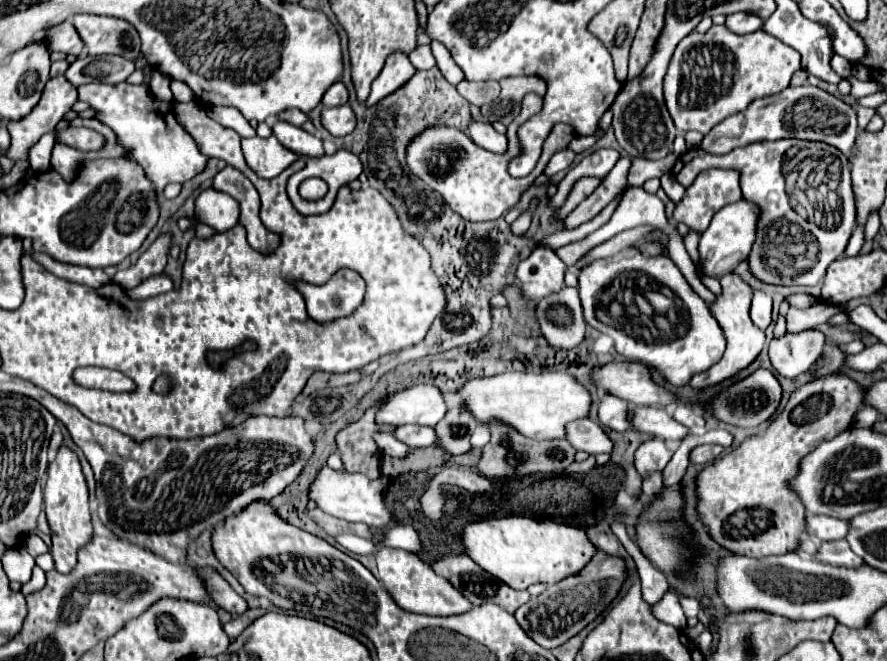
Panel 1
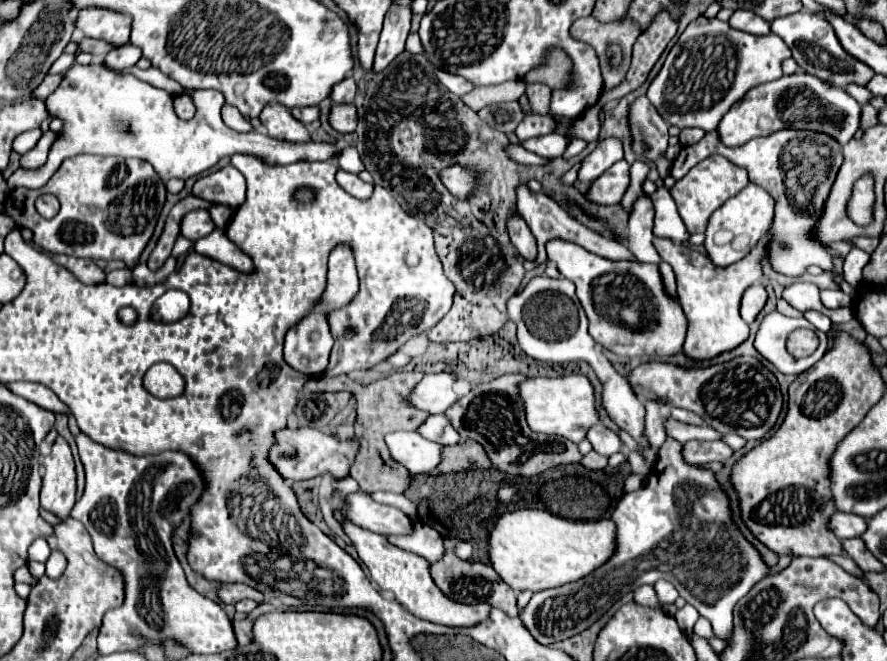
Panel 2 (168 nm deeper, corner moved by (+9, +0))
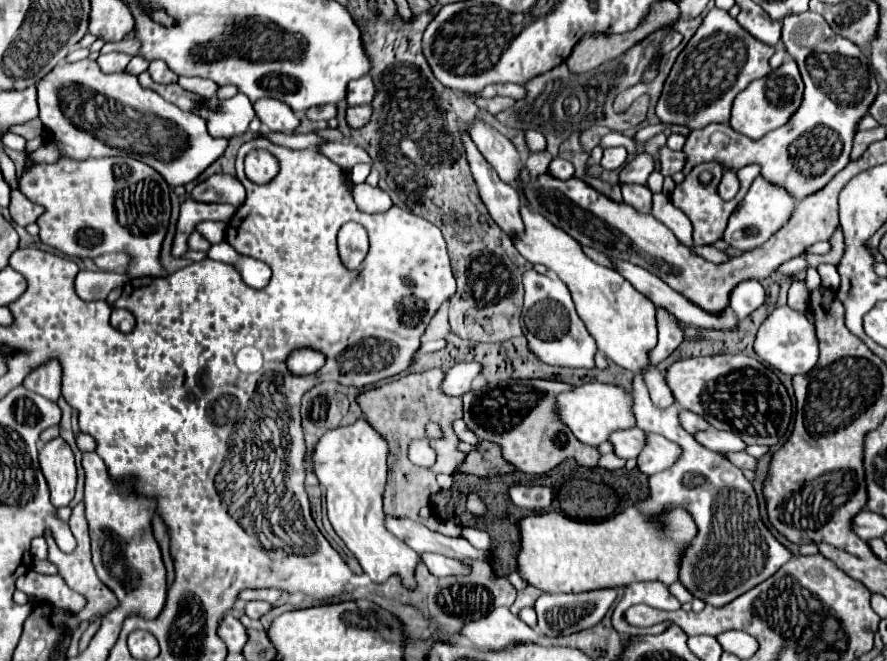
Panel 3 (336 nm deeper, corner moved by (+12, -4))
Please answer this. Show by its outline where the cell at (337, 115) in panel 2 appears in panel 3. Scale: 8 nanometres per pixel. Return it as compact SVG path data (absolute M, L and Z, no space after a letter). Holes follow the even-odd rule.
M370 105L348 107L348 109L346 109L346 121L348 121L348 125L350 125L352 129L360 129L362 125L366 125L366 123L368 123L370 113L372 113Z

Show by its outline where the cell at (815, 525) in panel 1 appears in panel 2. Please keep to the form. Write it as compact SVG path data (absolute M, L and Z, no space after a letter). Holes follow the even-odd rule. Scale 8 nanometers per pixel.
M837 511L831 517L831 529L839 539L849 539L849 537L861 537L863 531L867 531L867 519L855 513L841 513Z

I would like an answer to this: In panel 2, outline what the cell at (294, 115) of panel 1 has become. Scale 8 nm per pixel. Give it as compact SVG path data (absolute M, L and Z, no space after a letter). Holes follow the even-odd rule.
M301 107L301 109L293 109L291 111L295 115L295 119L299 119L301 123L313 123L315 119L319 119L319 107Z

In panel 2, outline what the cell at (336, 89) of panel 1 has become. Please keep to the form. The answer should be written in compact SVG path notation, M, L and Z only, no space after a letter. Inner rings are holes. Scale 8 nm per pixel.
M347 77L333 87L331 99L333 99L333 103L353 103L355 91L357 91L357 85L355 85L353 77Z

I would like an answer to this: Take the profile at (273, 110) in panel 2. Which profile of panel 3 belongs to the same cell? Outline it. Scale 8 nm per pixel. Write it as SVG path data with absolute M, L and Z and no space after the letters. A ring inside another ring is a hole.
M260 99L254 103L254 111L256 117L262 121L262 125L266 125L270 131L280 131L280 133L292 133L300 121L298 117L294 117L292 109L276 99Z

